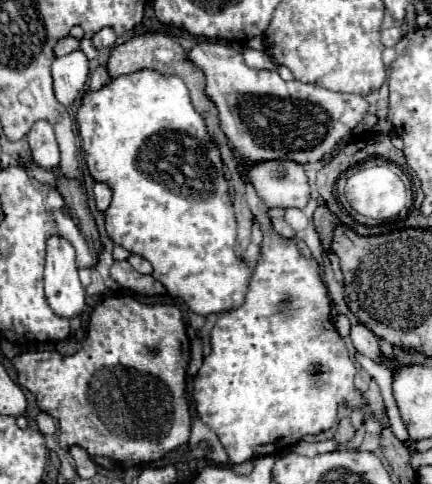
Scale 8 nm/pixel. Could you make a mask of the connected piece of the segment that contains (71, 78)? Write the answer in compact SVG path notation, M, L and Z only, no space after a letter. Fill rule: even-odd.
M82 50L70 52L60 56L52 64L52 78L54 78L54 94L60 104L72 104L82 90L86 88L88 80L88 58Z

